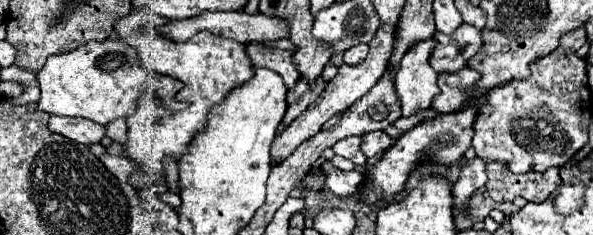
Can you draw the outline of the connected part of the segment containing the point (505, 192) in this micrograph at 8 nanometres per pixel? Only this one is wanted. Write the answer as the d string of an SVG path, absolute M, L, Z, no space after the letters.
M488 164L488 196L494 202L514 200L516 196L526 198L528 202L544 202L558 186L562 184L558 168L548 168L546 172L528 172L512 174L504 164Z

